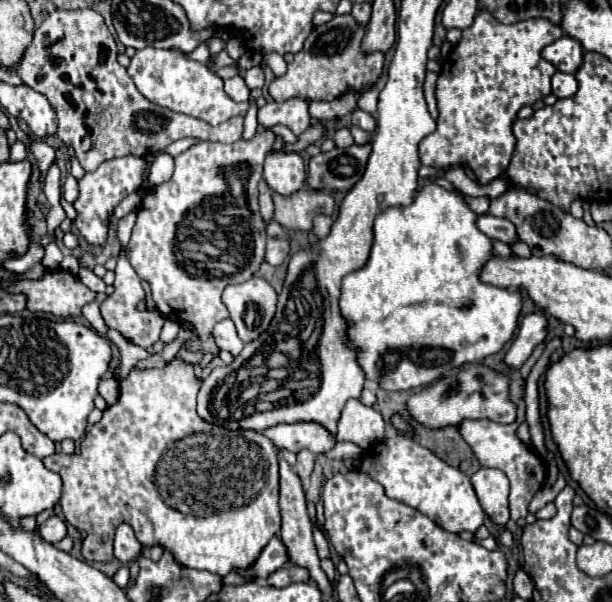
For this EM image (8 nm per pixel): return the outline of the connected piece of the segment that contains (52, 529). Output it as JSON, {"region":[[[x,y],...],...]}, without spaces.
{"region":[[[51,516],[51,518],[47,518],[47,520],[41,524],[39,534],[41,534],[41,538],[45,538],[47,542],[57,542],[57,540],[61,540],[61,538],[67,534],[67,524],[65,524],[65,520],[59,518],[59,516]]]}

